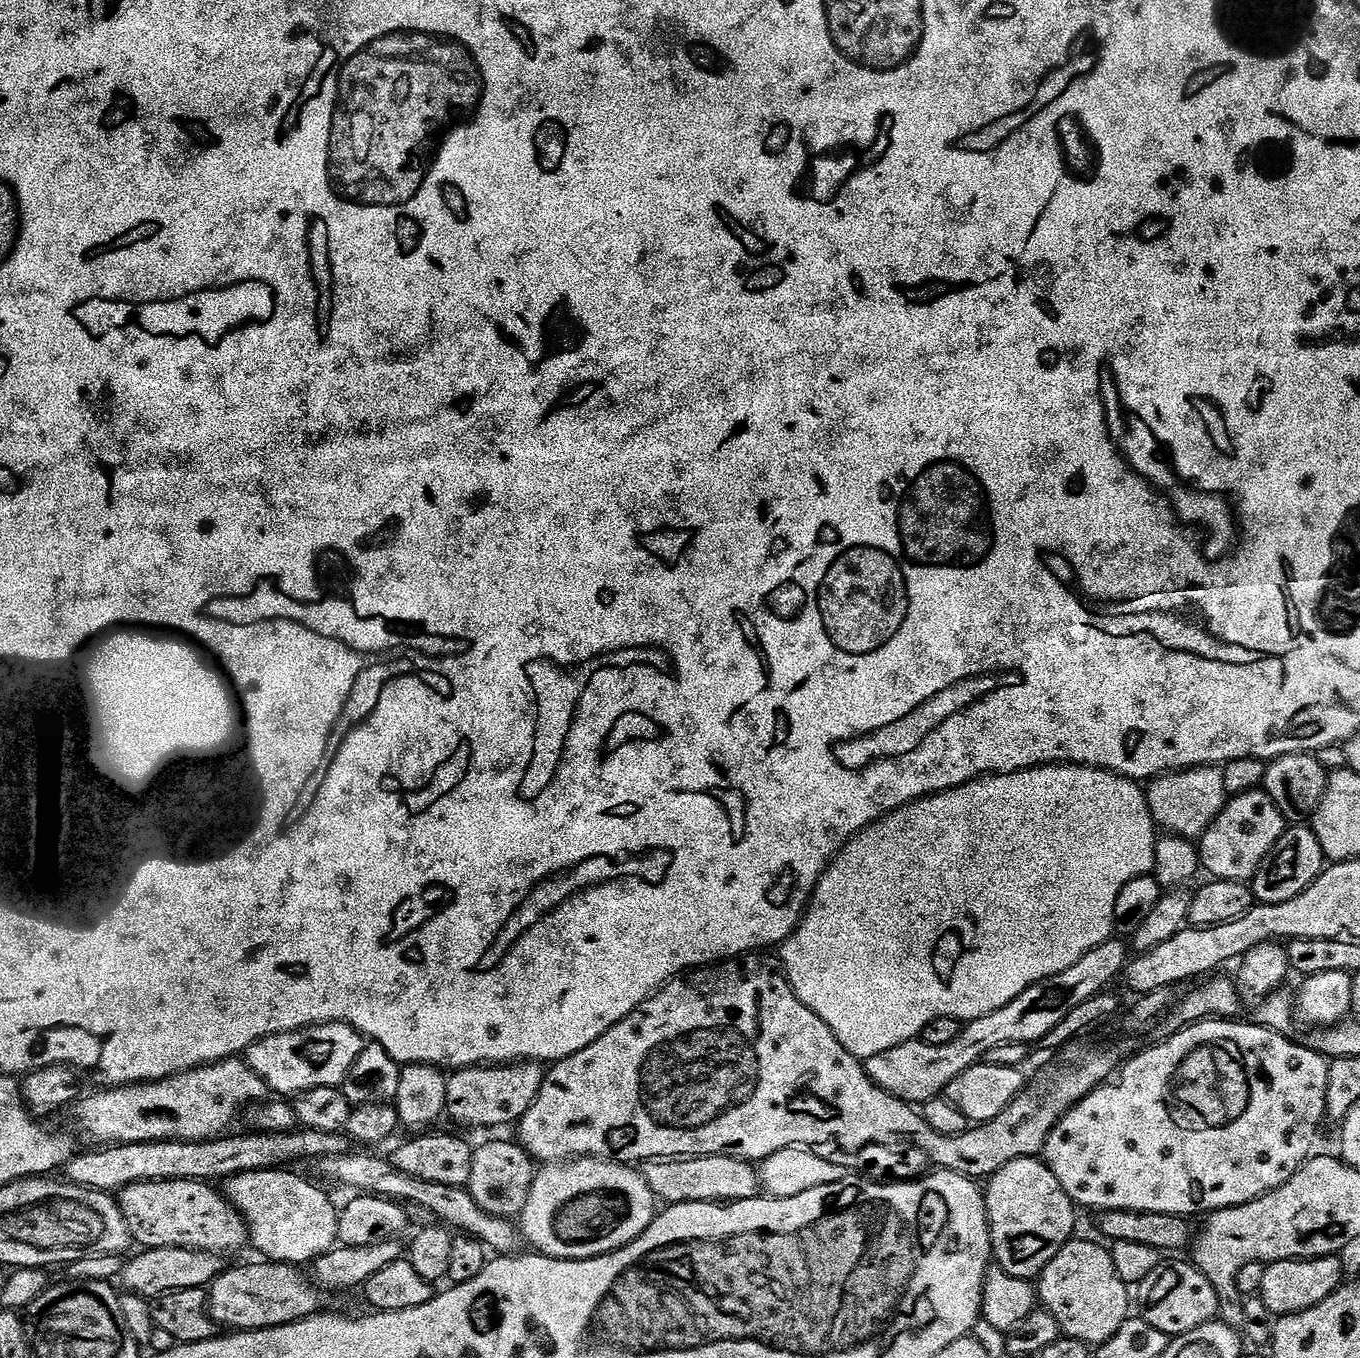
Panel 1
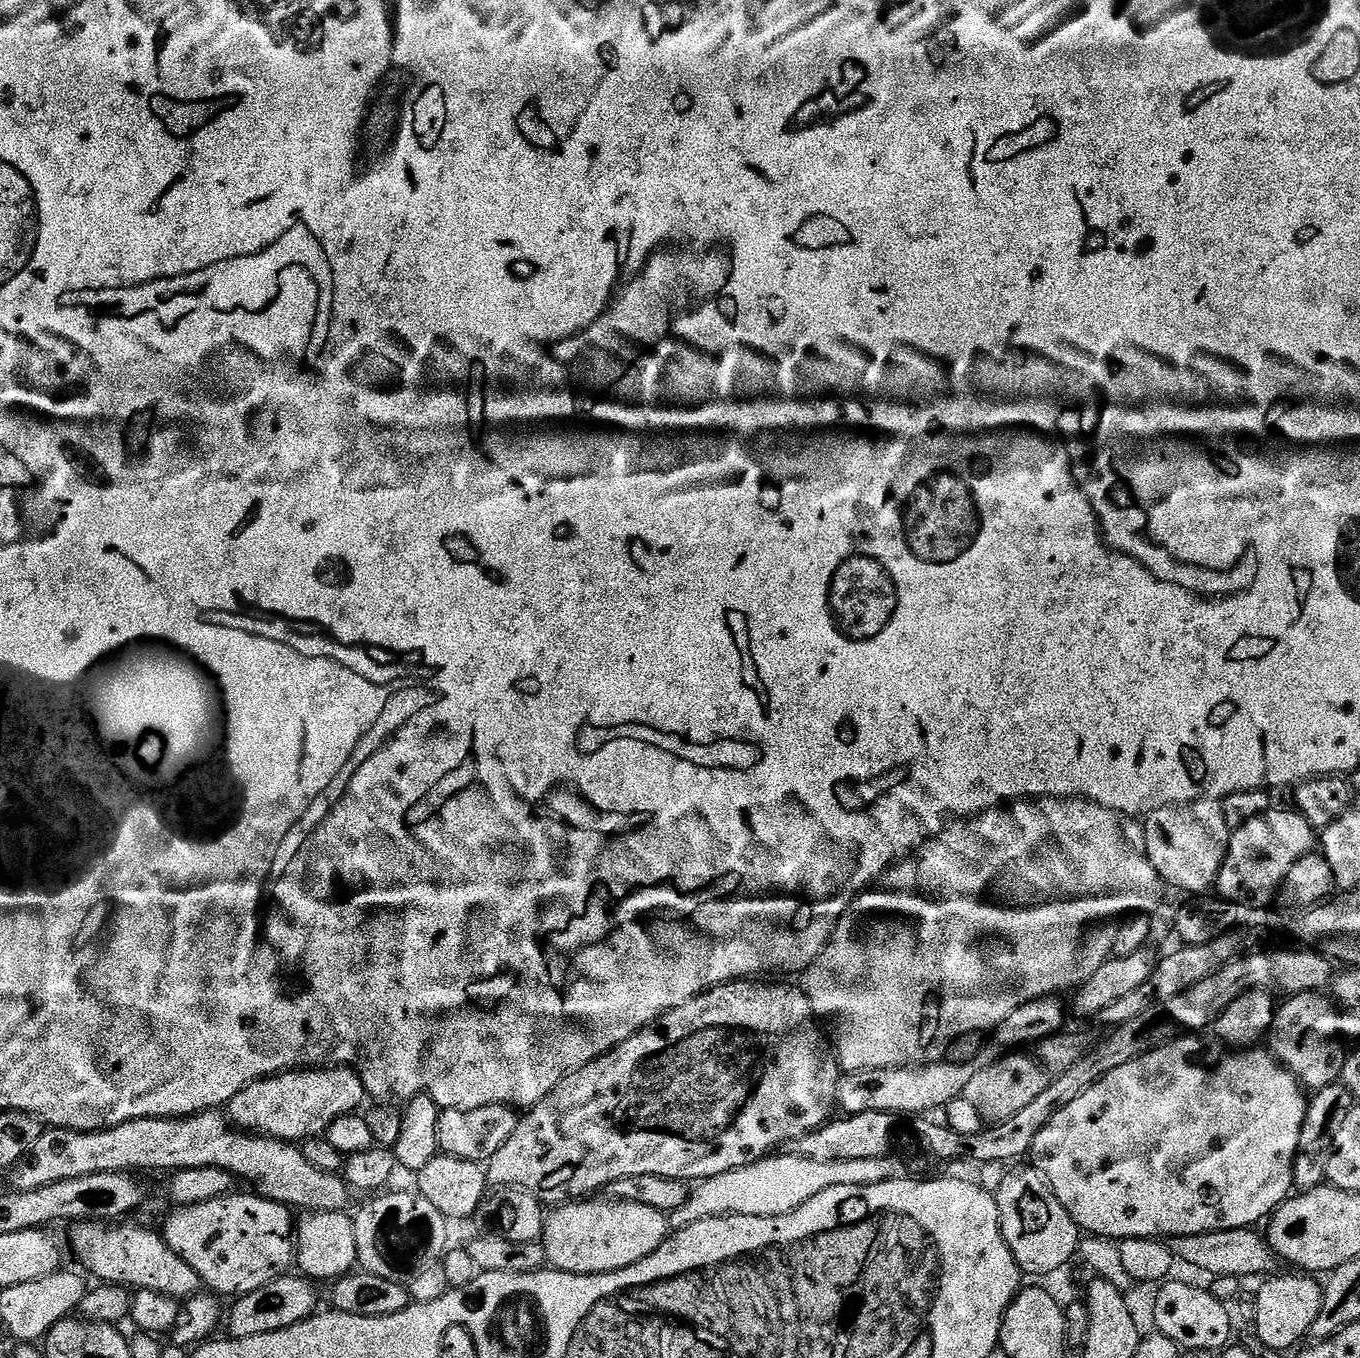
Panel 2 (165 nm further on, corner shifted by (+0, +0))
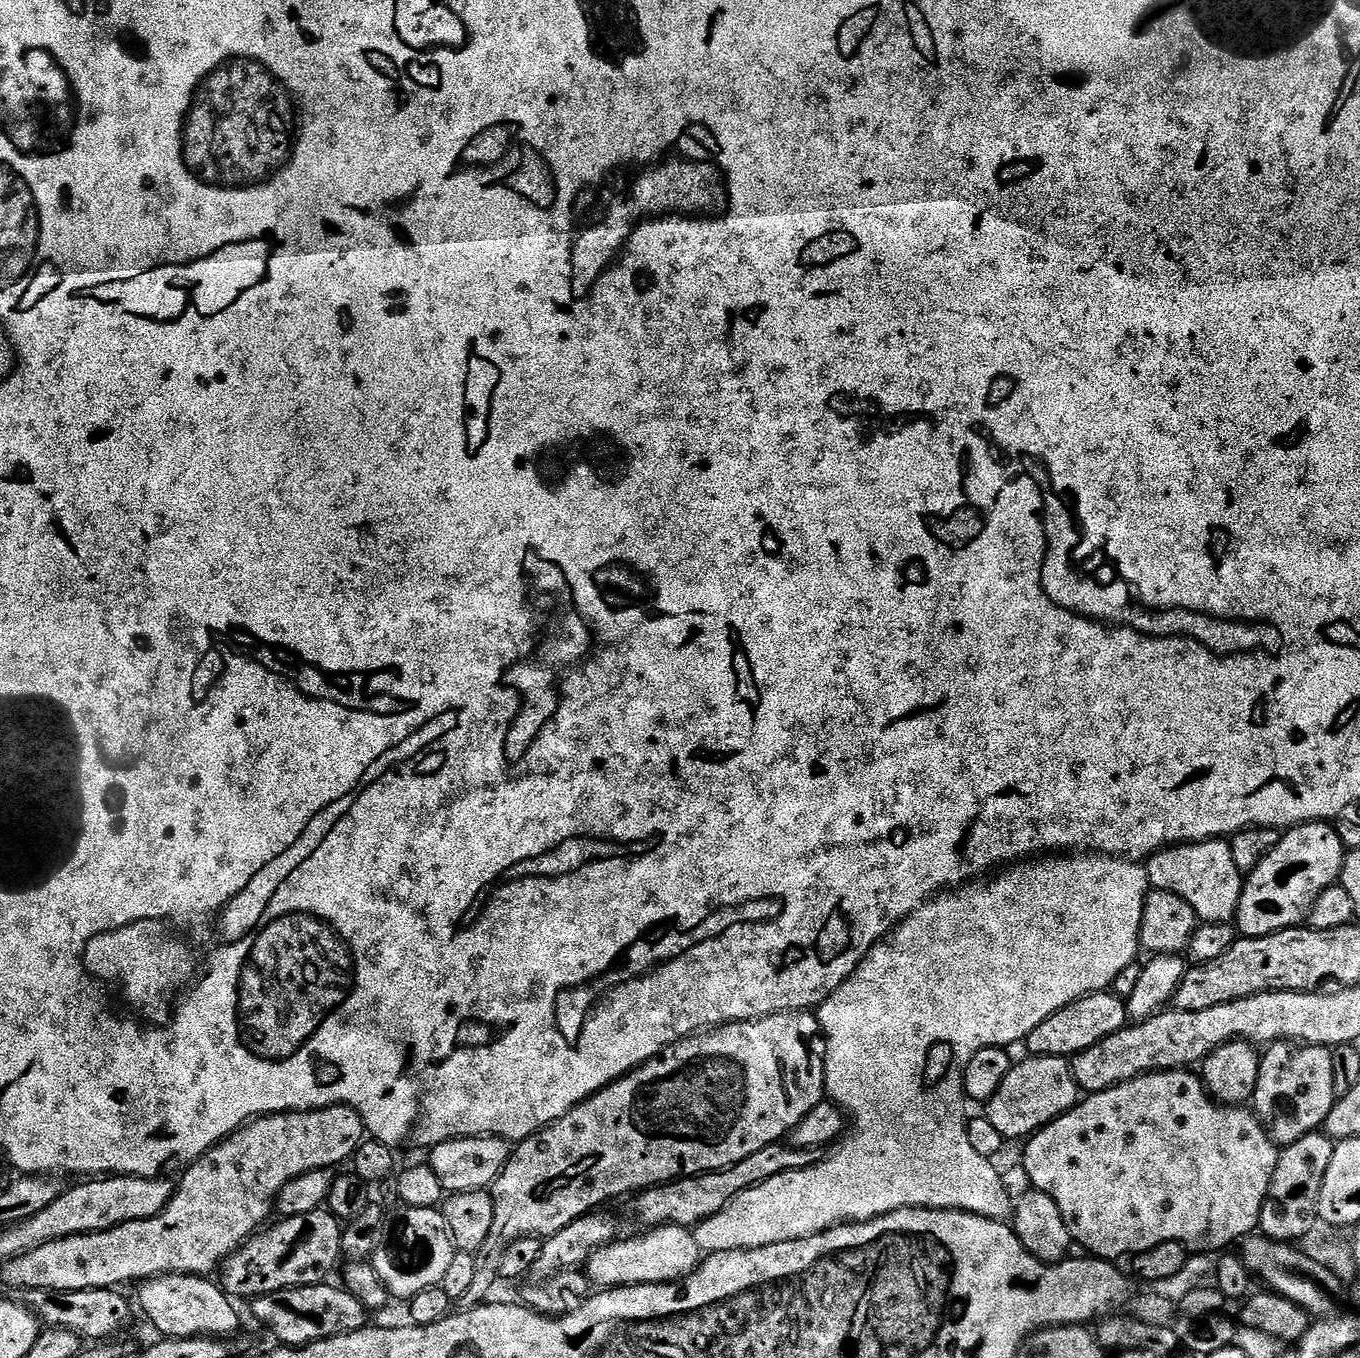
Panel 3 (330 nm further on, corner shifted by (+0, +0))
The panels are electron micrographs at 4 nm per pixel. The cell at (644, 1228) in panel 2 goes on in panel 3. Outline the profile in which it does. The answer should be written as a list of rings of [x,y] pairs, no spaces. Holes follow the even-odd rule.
[[[659,1224],[656,1228],[649,1228],[639,1234],[641,1236],[632,1236],[629,1240],[613,1239],[609,1243],[600,1245],[588,1257],[586,1275],[597,1289],[607,1290],[629,1284],[668,1284],[687,1276],[702,1259],[701,1241],[694,1235],[691,1227],[682,1224]]]

